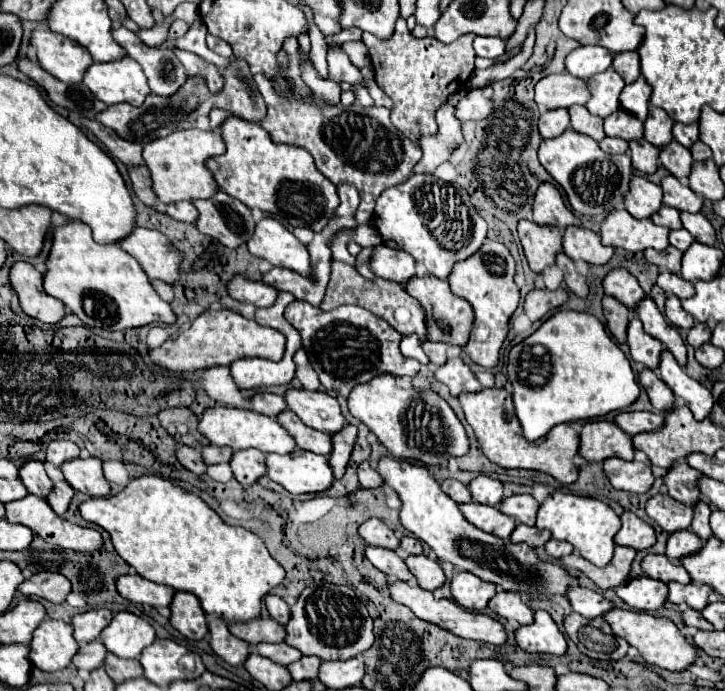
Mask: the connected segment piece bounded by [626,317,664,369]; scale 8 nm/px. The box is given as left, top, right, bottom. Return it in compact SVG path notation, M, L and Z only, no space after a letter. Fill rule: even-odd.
M632 317L630 323L628 323L626 343L630 347L630 355L632 355L634 361L642 363L648 369L656 369L660 351L664 347L662 347L662 343L658 343L658 339L646 335L646 331L642 329L642 323L640 323L638 317Z

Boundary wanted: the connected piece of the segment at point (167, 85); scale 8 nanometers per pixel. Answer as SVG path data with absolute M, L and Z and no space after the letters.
M114 27L112 35L116 43L140 63L144 75L148 77L150 91L156 95L172 95L186 81L186 69L178 61L172 49L148 47L126 27Z

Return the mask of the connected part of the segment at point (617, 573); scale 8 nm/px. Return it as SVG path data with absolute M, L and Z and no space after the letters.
M616 547L614 557L606 567L596 567L590 561L586 561L584 557L580 557L578 553L570 553L570 555L562 557L560 563L564 567L578 569L588 579L592 579L600 589L612 589L612 587L622 585L628 579L628 571L630 571L630 563L632 563L634 555L636 555L636 551L630 547Z

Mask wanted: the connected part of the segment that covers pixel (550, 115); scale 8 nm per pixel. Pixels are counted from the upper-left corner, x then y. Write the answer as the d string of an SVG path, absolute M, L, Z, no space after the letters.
M552 109L552 111L544 111L540 121L538 121L538 131L544 139L550 137L558 137L562 135L566 129L570 127L570 117L566 109Z

